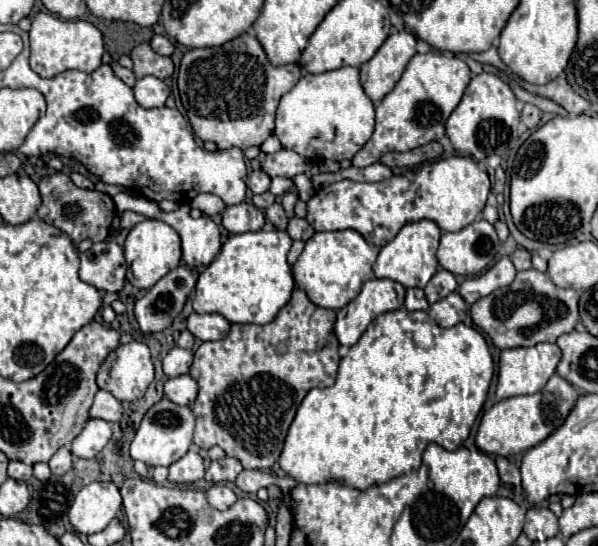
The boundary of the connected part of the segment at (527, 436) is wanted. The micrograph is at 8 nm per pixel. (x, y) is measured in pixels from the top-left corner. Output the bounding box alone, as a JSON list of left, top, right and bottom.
[475,374,579,456]

